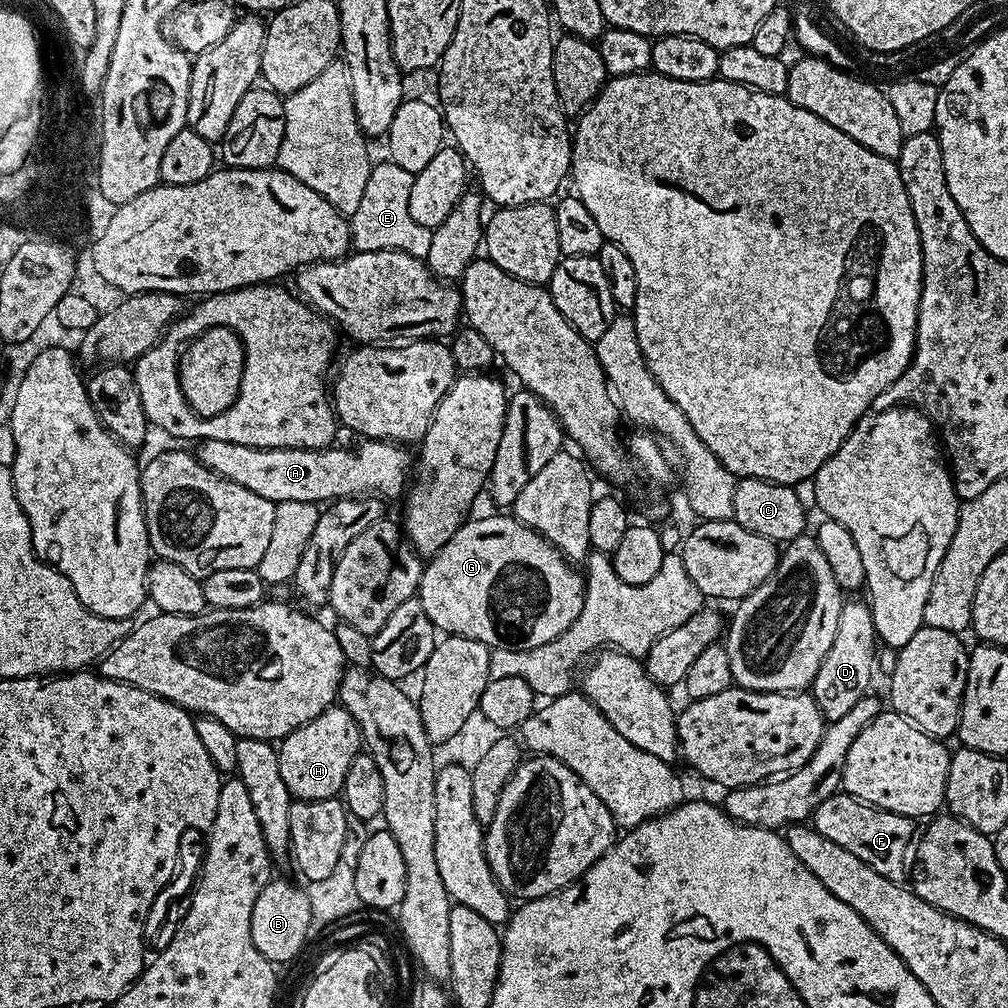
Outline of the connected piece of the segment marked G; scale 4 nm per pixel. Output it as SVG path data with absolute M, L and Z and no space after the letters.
M505 514L505 516L484 516L481 520L469 518L450 538L450 542L446 542L446 546L439 548L435 556L431 557L423 565L420 573L418 599L422 602L422 610L426 610L426 618L430 618L430 622L441 633L474 638L478 642L487 644L489 649L534 650L534 646L546 646L546 642L554 642L554 638L558 638L563 634L575 622L578 614L582 614L585 577L581 573L579 576L572 568L575 567L564 559L564 556L545 536L539 536L533 528L528 528L521 520L517 520L511 514Z

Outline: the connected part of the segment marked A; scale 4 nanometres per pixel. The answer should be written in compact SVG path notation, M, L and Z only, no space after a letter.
M205 438L194 448L196 461L202 466L222 478L238 482L238 486L246 486L246 490L266 498L274 505L310 502L317 506L343 500L345 496L371 494L381 498L403 497L409 483L408 471L414 468L413 457L411 460L408 452L407 447L399 444L369 439L352 448L255 448L242 446L242 442Z

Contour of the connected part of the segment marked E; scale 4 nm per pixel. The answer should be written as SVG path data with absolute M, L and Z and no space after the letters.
M391 158L373 163L370 178L366 178L366 190L358 210L350 218L352 248L357 252L374 250L398 250L411 256L427 258L430 254L432 229L418 226L410 214L410 186L414 173L402 170Z

